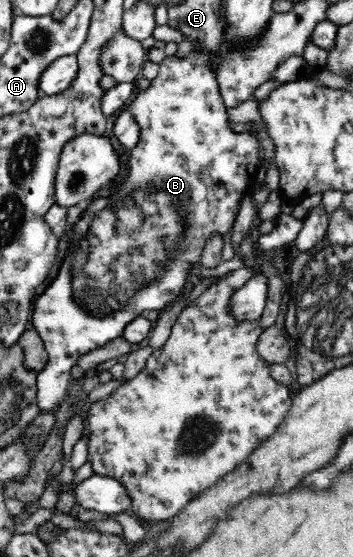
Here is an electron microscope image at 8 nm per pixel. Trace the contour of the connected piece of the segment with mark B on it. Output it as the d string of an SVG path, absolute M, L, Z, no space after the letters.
M190 53L186 58L177 60L175 56L167 56L159 64L158 74L151 80L150 87L138 92L127 104L129 113L133 114L140 127L139 143L133 147L130 159L130 174L122 185L120 194L114 198L95 198L90 201L84 216L75 224L73 235L74 245L69 256L60 264L54 280L45 288L43 293L35 296L32 305L29 326L32 327L43 340L48 353L47 363L36 372L37 393L36 399L41 410L52 410L66 397L66 386L70 376L70 371L77 358L96 347L105 345L112 339L117 339L123 335L125 326L139 315L147 313L155 314L163 310L171 302L174 302L187 288L187 271L200 259L201 251L207 238L215 232L225 235L236 218L236 207L239 205L241 193L248 191L247 195L252 195L251 188L256 184L255 174L259 171L259 146L257 140L247 132L235 132L233 125L228 118L226 105L221 98L219 85L215 80L215 74L210 70L211 55L208 53Z

